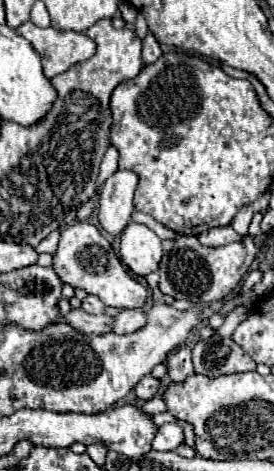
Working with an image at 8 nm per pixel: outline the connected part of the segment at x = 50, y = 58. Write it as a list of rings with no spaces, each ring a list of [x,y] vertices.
[[[30,21],[18,27],[16,33],[26,37],[40,53],[44,73],[50,79],[68,71],[72,65],[90,59],[96,53],[96,43],[84,33],[60,33],[54,27],[42,29]]]

